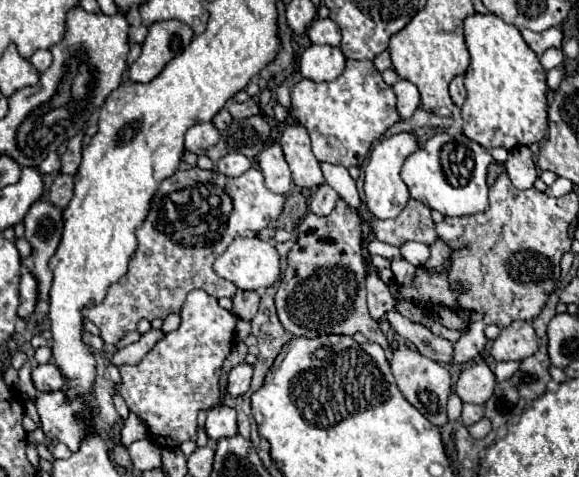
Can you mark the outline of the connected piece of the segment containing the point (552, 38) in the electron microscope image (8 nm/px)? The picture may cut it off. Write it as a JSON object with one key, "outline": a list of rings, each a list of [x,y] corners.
{"outline":[[[523,28],[521,36],[537,56],[541,56],[547,48],[553,48],[553,46],[561,48],[561,38],[563,38],[557,28],[549,28],[545,32],[531,32],[531,30]]]}

